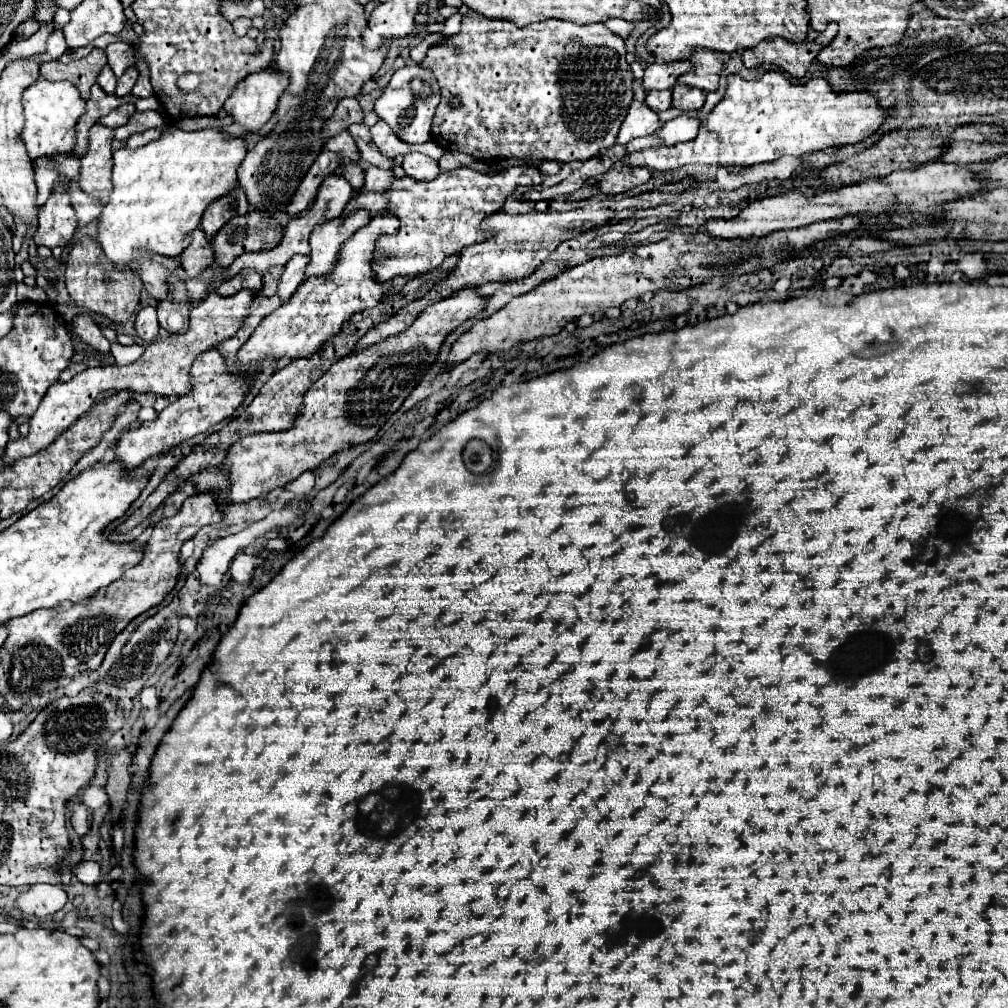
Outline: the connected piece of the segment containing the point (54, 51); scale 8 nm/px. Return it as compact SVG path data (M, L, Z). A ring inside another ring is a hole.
M54 29L52 35L48 37L48 51L42 53L42 55L38 55L36 59L38 59L40 63L44 63L44 61L52 61L52 59L56 61L58 57L64 55L64 51L68 51L68 45L66 45L66 41L64 41L62 29Z

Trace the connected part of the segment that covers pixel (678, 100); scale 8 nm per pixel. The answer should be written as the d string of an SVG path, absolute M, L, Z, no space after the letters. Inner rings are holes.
M676 85L676 89L672 89L672 105L676 109L682 109L682 111L698 111L702 109L706 101L706 93L696 89L696 87L690 87L690 85Z

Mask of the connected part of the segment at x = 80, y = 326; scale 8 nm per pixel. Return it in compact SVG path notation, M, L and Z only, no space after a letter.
M78 315L78 317L74 317L70 323L72 323L72 329L74 329L74 333L78 335L80 341L84 341L86 345L90 345L90 347L96 349L96 351L104 351L104 353L110 351L110 341L100 333L100 329L98 329L98 325L92 321L92 317Z

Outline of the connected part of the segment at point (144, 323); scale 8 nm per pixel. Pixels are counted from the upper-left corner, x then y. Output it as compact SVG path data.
M144 307L142 311L138 311L136 315L136 323L134 323L134 329L136 329L136 335L150 343L158 337L158 317L156 317L156 307Z

